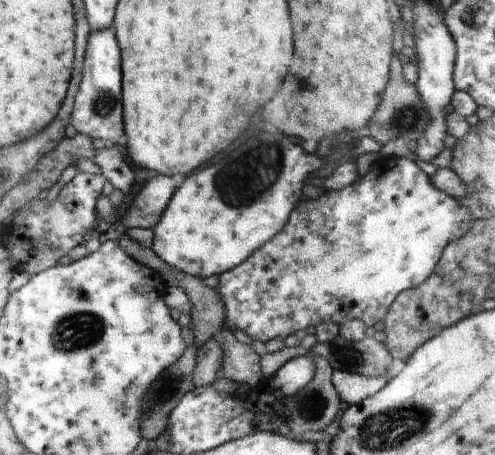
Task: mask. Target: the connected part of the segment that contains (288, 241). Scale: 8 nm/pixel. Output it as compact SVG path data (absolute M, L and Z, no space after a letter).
M386 156L374 164L369 172L362 176L362 180L354 181L342 190L325 192L326 194L322 194L318 200L310 199L310 202L306 202L306 204L294 206L284 228L274 238L263 243L244 262L219 275L216 290L218 290L218 296L220 296L222 304L224 304L225 328L231 331L240 329L246 332L253 340L265 343L273 338L285 339L290 334L298 332L298 330L306 330L310 326L316 328L319 323L330 320L334 324L341 325L347 320L358 319L362 320L367 327L374 326L376 322L379 322L388 314L390 305L403 290L416 288L427 280L436 264L438 264L445 245L452 240L456 240L456 238L464 236L470 230L470 226L472 226L472 222L475 219L472 218L470 210L466 206L462 206L459 200L450 198L448 194L444 194L442 190L436 188L430 182L429 176L413 160L401 156Z

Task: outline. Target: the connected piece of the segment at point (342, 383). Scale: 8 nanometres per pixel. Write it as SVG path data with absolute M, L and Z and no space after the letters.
M333 370L332 382L344 406L362 403L387 383L384 376L367 377L345 370Z

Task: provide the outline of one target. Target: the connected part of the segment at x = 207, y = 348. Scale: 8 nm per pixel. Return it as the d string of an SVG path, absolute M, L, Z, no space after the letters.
M215 337L204 341L196 352L196 366L192 379L194 388L211 386L213 382L216 382L216 379L221 377L222 363L222 348L218 346Z

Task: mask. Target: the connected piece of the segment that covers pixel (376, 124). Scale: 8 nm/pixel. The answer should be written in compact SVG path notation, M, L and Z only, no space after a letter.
M396 54L392 58L392 62L390 62L390 76L384 89L382 102L378 104L374 116L370 118L370 124L367 124L370 129L370 137L386 148L388 148L388 142L391 140L402 139L406 142L420 140L424 130L426 130L426 126L430 124L430 112L424 106L424 102L422 102L422 98L420 98L420 94L416 90L416 84L404 80L402 66L403 64L400 62L398 54Z

